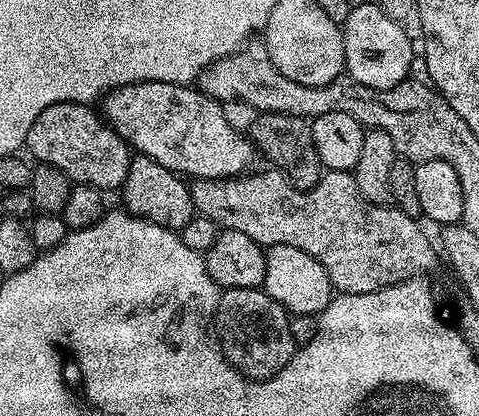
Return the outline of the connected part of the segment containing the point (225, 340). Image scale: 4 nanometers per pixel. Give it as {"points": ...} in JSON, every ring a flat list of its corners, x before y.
{"points":[[228,288,219,295,213,329,226,361,248,380,271,380,294,356,296,343,286,309,262,288]]}

